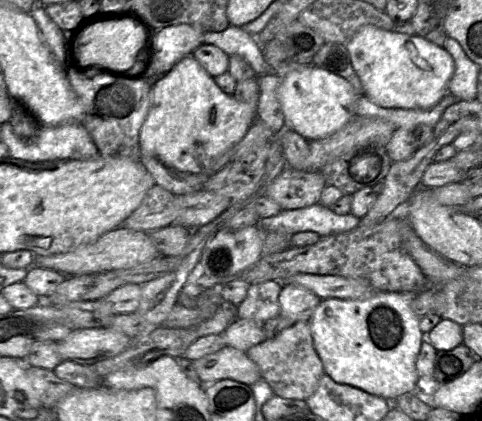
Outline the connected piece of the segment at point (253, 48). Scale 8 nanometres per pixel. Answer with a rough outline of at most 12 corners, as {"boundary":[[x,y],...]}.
{"boundary":[[229,25],[203,42],[241,56],[257,76],[268,72],[256,36]]}

